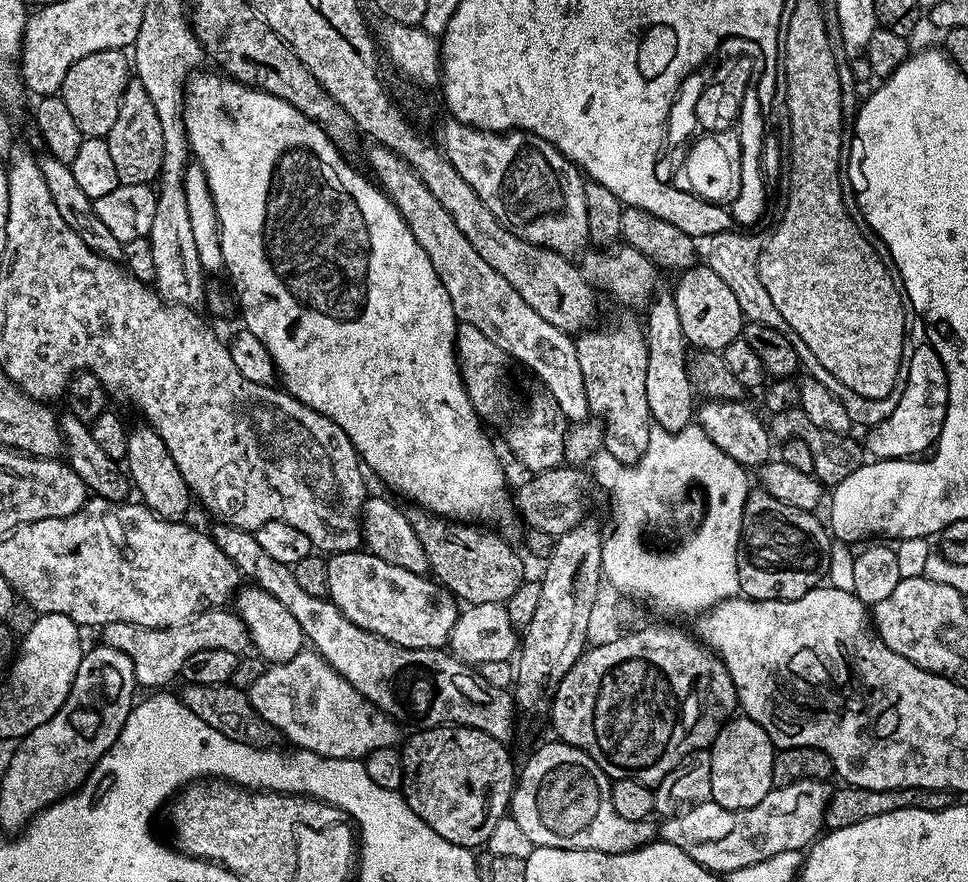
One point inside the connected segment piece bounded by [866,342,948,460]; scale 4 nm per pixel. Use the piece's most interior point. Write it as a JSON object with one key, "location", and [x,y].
{"location":[917,421]}

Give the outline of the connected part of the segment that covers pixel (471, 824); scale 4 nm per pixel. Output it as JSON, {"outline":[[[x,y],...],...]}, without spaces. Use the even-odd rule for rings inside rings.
{"outline":[[[463,726],[424,728],[420,730],[417,736],[410,737],[408,745],[403,745],[402,748],[402,755],[404,757],[404,786],[402,795],[414,810],[414,814],[418,814],[418,818],[422,818],[422,822],[426,822],[430,826],[430,830],[442,834],[442,838],[446,838],[446,842],[454,842],[458,846],[473,850],[483,849],[488,843],[490,833],[494,831],[494,826],[498,826],[500,819],[509,811],[512,802],[512,790],[518,779],[518,768],[512,765],[512,756],[504,748],[507,748],[505,741],[496,740],[490,734],[486,734],[477,728],[466,728]]]}

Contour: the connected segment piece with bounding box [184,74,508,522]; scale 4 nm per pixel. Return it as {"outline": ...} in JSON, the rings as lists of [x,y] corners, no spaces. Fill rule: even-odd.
{"outline":[[[201,74],[193,75],[186,86],[184,120],[185,130],[188,133],[188,144],[191,148],[191,155],[194,157],[195,163],[199,164],[200,168],[206,174],[208,189],[212,191],[212,201],[214,202],[214,210],[216,211],[216,220],[220,223],[220,259],[222,261],[222,268],[225,268],[225,270],[228,271],[228,276],[232,279],[232,286],[230,285],[230,288],[234,293],[235,303],[238,305],[239,311],[244,311],[243,327],[250,334],[254,334],[254,338],[258,338],[266,346],[270,358],[276,363],[276,371],[282,377],[282,380],[284,376],[283,387],[298,402],[310,406],[315,412],[320,412],[326,418],[330,418],[334,421],[346,434],[346,438],[350,438],[350,442],[356,447],[356,451],[360,454],[361,461],[363,461],[369,469],[372,467],[373,470],[380,475],[381,482],[384,483],[386,487],[393,488],[396,492],[401,492],[406,499],[412,500],[408,502],[415,502],[419,507],[424,509],[425,513],[435,514],[441,518],[447,518],[452,522],[484,522],[480,520],[498,519],[499,516],[503,514],[504,507],[508,504],[508,492],[504,489],[504,468],[500,465],[500,456],[496,453],[496,448],[492,445],[491,438],[484,433],[484,424],[480,421],[479,414],[476,413],[477,405],[474,403],[471,394],[465,390],[464,379],[460,377],[460,362],[456,359],[456,329],[458,327],[458,321],[454,314],[454,306],[450,302],[450,294],[446,294],[446,286],[442,286],[442,282],[438,278],[438,274],[430,262],[430,258],[426,258],[426,250],[422,250],[422,246],[414,238],[414,234],[409,230],[408,224],[404,221],[402,213],[393,206],[387,195],[385,195],[385,193],[381,191],[367,175],[364,177],[362,173],[355,172],[355,170],[344,161],[347,159],[345,159],[334,146],[334,142],[330,142],[328,135],[325,134],[313,120],[306,118],[306,114],[302,114],[297,108],[290,106],[290,102],[286,102],[277,96],[271,96],[269,92],[264,92],[262,89],[253,85],[242,84],[238,80],[225,78],[223,75],[220,75],[221,77],[200,75]]]}

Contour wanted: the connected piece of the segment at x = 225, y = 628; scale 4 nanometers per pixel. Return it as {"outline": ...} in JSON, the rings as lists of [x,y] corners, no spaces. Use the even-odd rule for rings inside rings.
{"outline":[[[205,610],[172,628],[143,628],[130,622],[114,622],[103,625],[103,632],[103,643],[114,650],[122,650],[122,654],[134,662],[136,683],[141,689],[152,688],[148,690],[163,689],[172,679],[177,679],[186,658],[198,654],[198,650],[230,650],[244,654],[250,648],[246,626],[232,610]]]}

